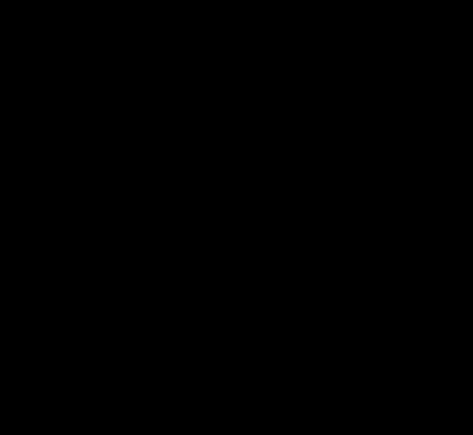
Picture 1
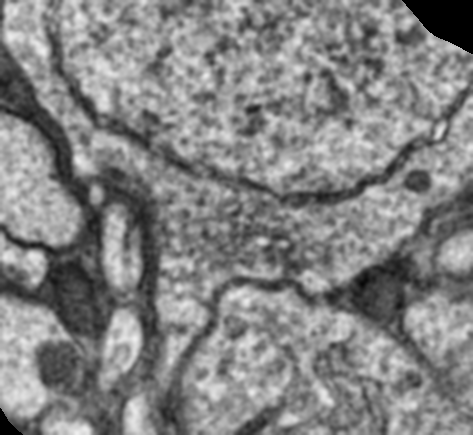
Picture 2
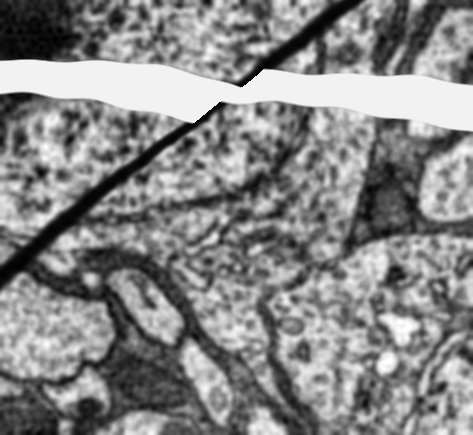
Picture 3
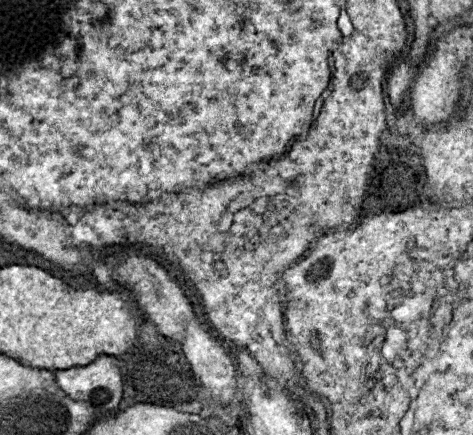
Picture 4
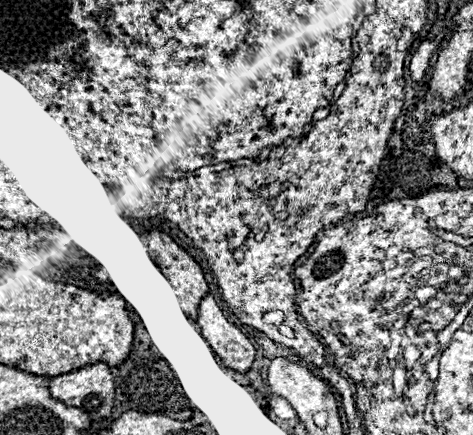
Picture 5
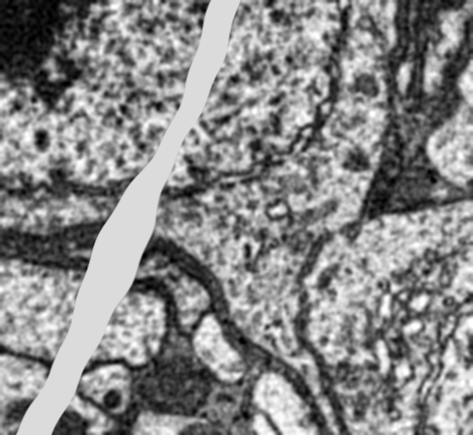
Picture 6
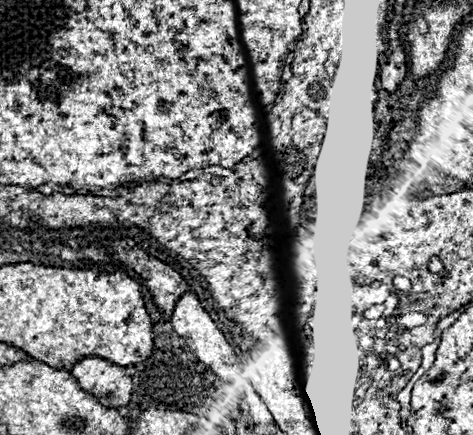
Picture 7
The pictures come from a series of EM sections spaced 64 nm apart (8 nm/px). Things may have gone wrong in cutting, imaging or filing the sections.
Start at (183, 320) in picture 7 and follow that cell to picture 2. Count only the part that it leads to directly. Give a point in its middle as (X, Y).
(123, 342)

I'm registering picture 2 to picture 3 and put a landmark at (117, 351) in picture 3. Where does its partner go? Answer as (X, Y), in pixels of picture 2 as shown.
(73, 256)

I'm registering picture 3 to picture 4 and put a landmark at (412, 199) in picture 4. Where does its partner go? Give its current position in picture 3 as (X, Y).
(403, 216)

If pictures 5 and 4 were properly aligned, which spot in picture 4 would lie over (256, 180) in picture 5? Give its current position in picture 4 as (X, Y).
(241, 192)

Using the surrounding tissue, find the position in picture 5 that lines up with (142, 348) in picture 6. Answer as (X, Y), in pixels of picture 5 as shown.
(119, 349)

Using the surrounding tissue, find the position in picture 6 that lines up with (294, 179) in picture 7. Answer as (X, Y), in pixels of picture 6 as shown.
(359, 173)

